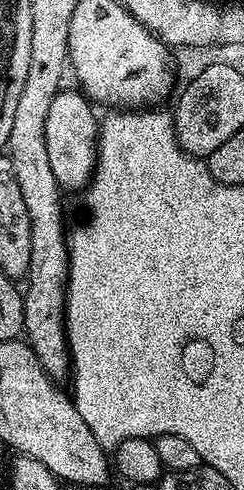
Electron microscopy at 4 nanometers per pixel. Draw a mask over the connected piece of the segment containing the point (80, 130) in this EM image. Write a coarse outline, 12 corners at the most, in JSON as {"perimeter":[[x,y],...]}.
{"perimeter":[[60,89],[45,120],[57,184],[83,192],[99,158],[101,118]]}

